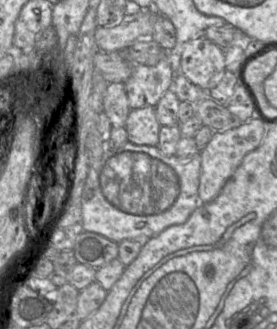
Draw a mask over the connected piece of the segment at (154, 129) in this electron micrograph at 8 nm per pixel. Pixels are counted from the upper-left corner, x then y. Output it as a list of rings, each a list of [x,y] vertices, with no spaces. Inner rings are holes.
[[[153,106],[131,109],[125,123],[128,141],[136,145],[157,146],[160,128]]]

